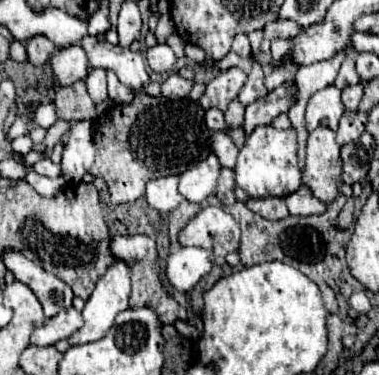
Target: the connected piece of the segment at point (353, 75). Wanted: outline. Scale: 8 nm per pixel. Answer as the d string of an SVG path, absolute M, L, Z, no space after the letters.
M355 51L347 53L347 57L345 57L341 69L339 69L339 75L337 75L335 83L333 83L333 85L337 85L337 89L345 89L349 85L357 85L359 83L359 75L355 71L355 55L357 55Z

